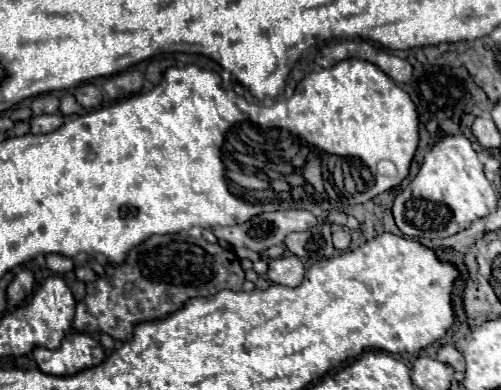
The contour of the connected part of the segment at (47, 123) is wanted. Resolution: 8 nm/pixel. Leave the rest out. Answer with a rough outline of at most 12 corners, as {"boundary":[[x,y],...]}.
{"boundary":[[42,114],[30,120],[32,134],[48,134],[64,124],[64,116]]}

